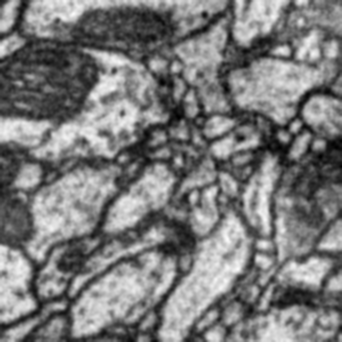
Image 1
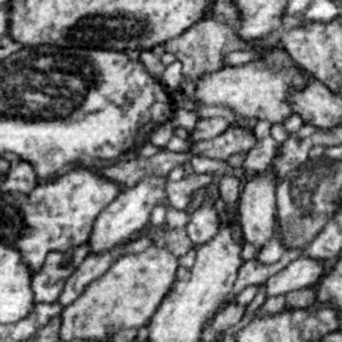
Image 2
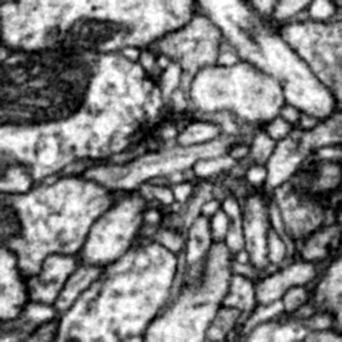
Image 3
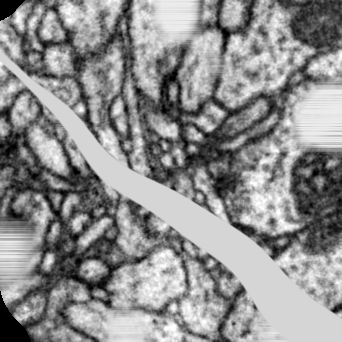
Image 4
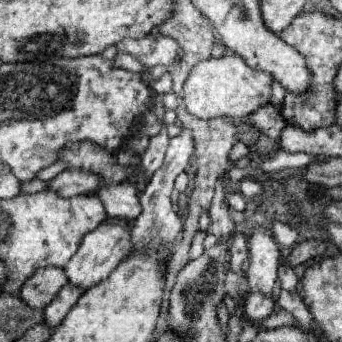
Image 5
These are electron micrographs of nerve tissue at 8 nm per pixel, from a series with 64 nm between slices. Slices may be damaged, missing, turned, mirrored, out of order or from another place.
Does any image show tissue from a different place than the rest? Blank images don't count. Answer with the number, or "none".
none

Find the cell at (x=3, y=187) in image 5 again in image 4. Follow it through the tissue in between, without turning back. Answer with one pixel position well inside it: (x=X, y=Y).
(x=337, y=64)

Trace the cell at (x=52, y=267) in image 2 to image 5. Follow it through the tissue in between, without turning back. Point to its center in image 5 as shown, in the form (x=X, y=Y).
(x=39, y=292)

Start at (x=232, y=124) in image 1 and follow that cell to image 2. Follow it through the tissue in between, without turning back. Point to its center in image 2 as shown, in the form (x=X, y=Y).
(x=207, y=129)

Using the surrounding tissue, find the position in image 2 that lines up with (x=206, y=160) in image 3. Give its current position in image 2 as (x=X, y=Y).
(x=206, y=160)

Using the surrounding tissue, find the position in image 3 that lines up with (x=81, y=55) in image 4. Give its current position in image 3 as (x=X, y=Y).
(x=205, y=312)

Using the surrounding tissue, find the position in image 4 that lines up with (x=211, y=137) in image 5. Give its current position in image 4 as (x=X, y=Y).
(x=142, y=232)

